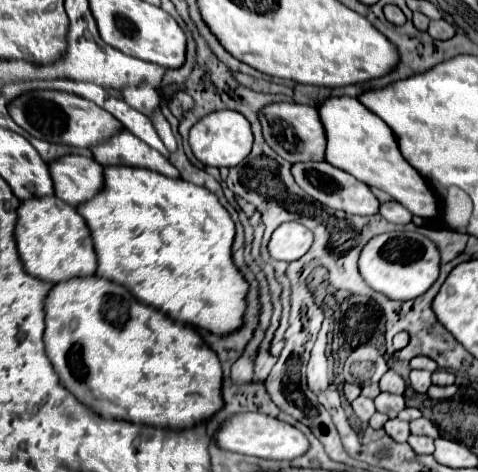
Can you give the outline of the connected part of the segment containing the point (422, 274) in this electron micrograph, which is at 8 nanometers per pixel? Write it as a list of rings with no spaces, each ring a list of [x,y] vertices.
[[[394,231],[376,235],[360,253],[360,275],[378,293],[396,301],[410,301],[424,295],[440,275],[440,253],[436,245],[420,233]]]

